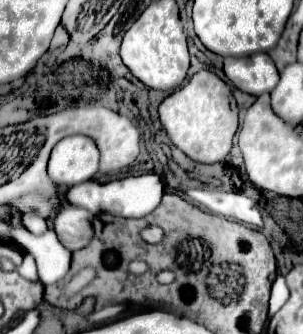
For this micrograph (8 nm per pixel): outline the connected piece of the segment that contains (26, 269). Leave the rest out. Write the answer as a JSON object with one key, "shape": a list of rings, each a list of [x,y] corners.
{"shape":[[[29,253],[24,255],[23,262],[19,267],[20,275],[23,275],[27,281],[37,281],[37,273],[35,273],[35,260]]]}

